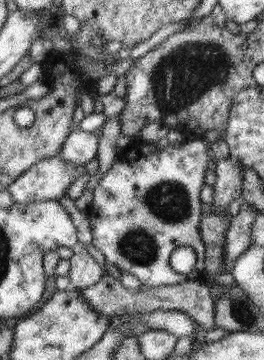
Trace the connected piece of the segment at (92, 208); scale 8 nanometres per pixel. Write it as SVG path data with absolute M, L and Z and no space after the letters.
M202 135L195 140L181 144L168 144L160 148L155 144L134 142L118 155L116 162L104 173L93 189L92 202L86 209L91 225L91 242L102 252L110 265L116 265L120 272L127 271L137 277L145 286L158 287L184 283L190 276L172 269L170 254L178 247L191 247L197 255L196 272L202 274L205 267L205 245L200 235L200 222L203 216L200 206L200 191L204 187L204 171L208 167L208 149L216 149Z

